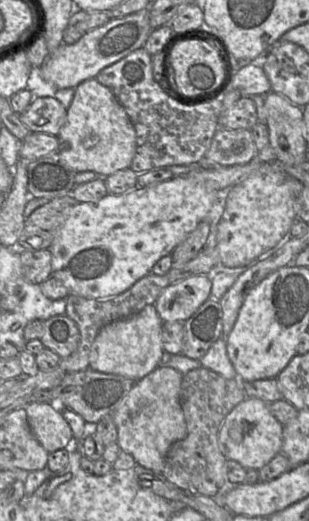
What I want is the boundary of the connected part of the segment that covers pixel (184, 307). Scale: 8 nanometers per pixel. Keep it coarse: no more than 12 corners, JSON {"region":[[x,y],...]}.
{"region":[[210,275],[167,286],[154,303],[164,322],[187,320],[207,299]]}

